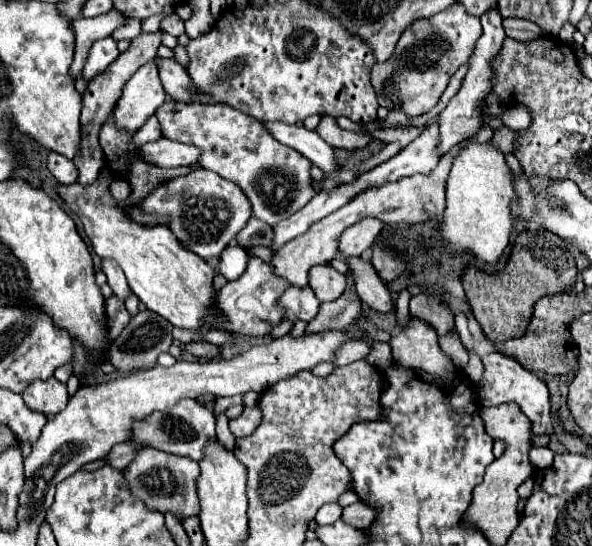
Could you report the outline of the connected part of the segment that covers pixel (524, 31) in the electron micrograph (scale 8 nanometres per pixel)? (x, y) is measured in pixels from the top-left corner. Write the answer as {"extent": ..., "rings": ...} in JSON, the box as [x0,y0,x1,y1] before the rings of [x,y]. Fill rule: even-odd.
{"extent":[503,18,541,40],"rings":[[[505,18],[503,26],[507,26],[507,36],[515,40],[535,40],[541,36],[541,28],[533,22],[519,20],[519,18]]]}

